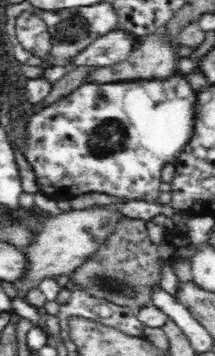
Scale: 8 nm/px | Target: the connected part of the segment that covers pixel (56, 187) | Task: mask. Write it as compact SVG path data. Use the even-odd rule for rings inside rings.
M181 72L165 77L137 77L107 84L86 82L55 104L35 113L24 124L18 147L31 164L43 195L71 201L81 194L103 193L133 200L155 201L165 164L174 164L196 134L199 93Z

